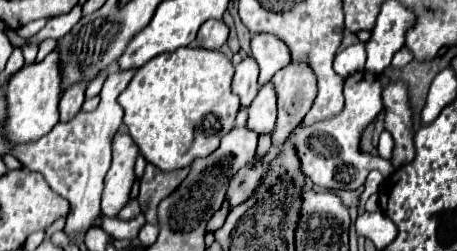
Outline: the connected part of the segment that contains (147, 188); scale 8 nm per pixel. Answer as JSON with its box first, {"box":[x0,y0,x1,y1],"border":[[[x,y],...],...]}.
{"box":[140,163,188,224],"border":[[[147,163],[144,170],[144,176],[140,180],[140,206],[142,210],[148,204],[148,212],[146,212],[146,220],[150,224],[156,224],[156,206],[162,198],[166,198],[188,174],[188,168],[180,168],[180,170],[172,170],[172,172],[164,172],[158,170],[158,166]]]}

